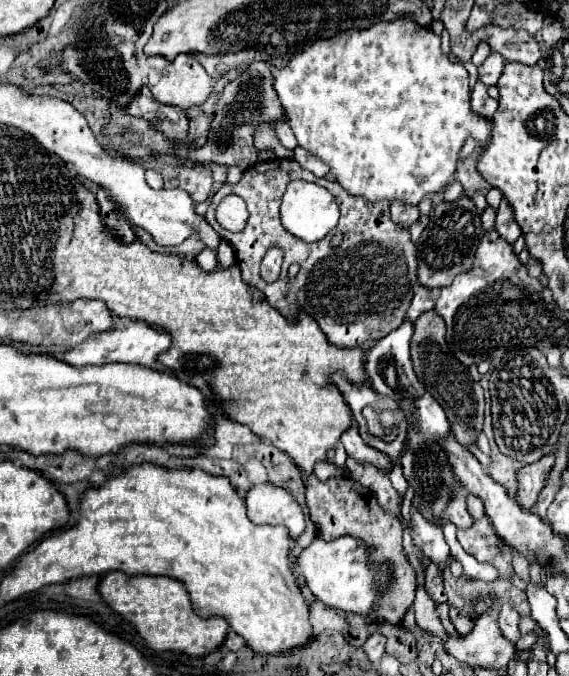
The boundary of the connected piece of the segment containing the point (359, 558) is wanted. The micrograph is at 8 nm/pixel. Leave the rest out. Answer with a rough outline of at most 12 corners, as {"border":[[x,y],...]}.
{"border":[[313,540],[293,568],[329,608],[367,614],[387,582],[361,540]]}

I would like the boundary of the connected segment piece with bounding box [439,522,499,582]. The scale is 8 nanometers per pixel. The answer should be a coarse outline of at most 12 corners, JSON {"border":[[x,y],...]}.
{"border":[[439,522],[451,556],[463,564],[463,572],[473,580],[499,578],[491,562],[477,562],[461,548],[451,522]]}

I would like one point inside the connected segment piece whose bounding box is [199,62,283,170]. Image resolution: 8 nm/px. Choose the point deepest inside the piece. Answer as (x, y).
(250, 99)

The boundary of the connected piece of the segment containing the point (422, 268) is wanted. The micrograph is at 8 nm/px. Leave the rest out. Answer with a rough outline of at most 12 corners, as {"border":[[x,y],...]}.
{"border":[[469,196],[435,206],[417,242],[419,282],[471,268],[481,214]]}

